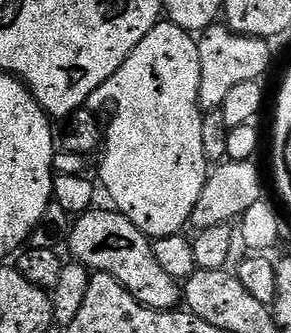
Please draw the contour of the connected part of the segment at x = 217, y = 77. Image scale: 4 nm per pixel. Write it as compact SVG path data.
M214 23L197 37L199 47L199 99L202 110L220 109L223 99L238 83L261 81L273 61L270 42L264 37L248 37L236 33L224 23Z

